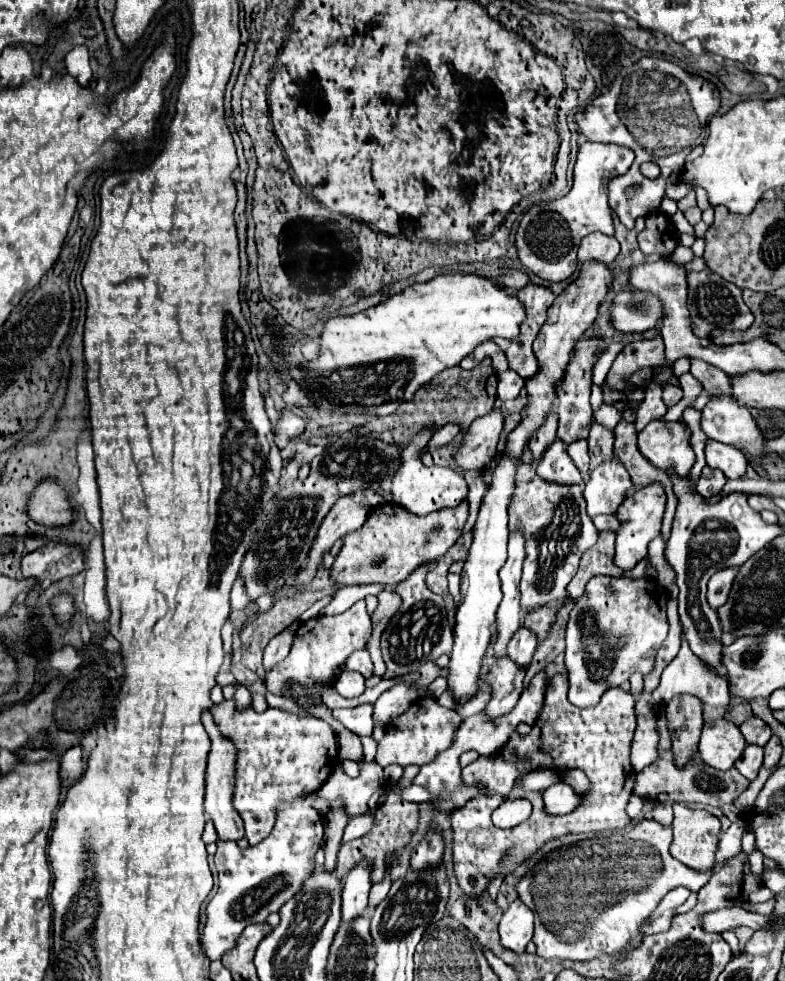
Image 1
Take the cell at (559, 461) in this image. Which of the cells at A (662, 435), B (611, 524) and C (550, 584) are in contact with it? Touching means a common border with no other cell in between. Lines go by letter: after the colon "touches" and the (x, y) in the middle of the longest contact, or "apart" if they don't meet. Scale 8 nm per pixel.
A: apart
B: apart
C: touches (550, 480)

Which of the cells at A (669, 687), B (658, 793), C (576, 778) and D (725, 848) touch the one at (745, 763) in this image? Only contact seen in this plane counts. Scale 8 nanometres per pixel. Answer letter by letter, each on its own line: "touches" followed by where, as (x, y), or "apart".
A: apart
B: touches (742, 774)
C: apart
D: apart

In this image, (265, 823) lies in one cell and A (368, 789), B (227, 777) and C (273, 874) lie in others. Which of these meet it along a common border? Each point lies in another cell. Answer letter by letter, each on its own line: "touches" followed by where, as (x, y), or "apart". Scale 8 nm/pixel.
A: touches (323, 781)
B: touches (235, 768)
C: touches (275, 814)

